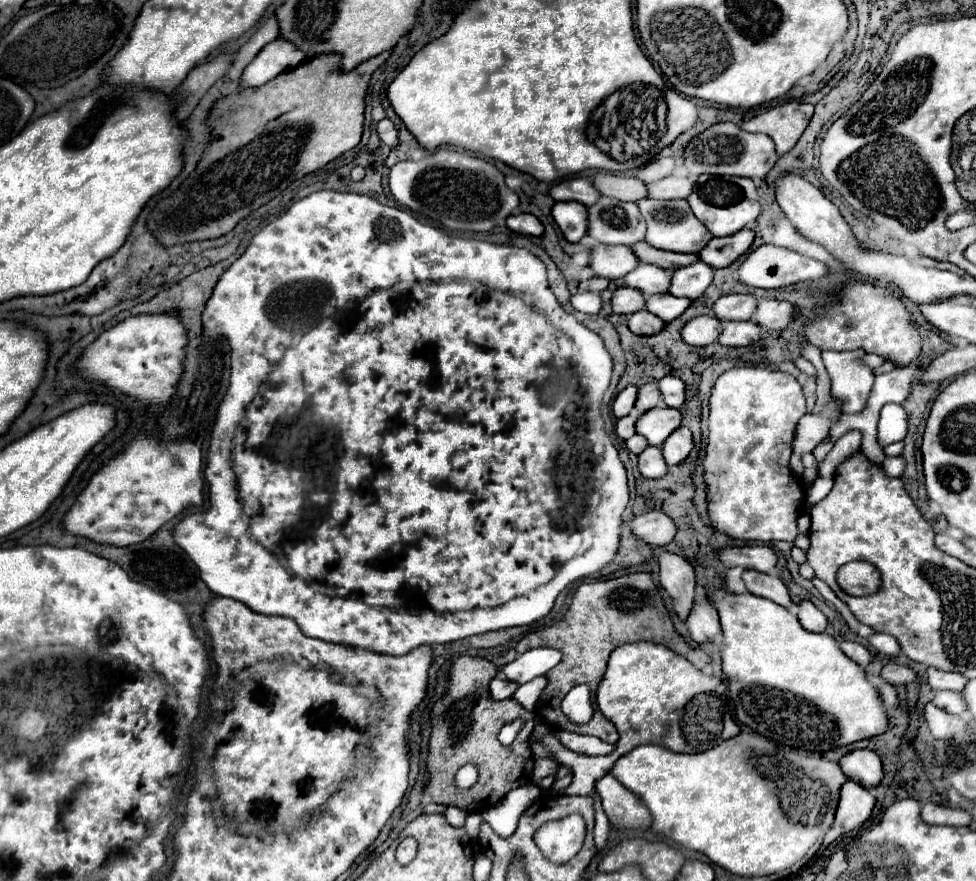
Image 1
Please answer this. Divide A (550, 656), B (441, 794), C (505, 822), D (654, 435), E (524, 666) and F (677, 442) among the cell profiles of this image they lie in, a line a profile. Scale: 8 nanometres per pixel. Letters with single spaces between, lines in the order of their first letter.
A E
B
C
D
F

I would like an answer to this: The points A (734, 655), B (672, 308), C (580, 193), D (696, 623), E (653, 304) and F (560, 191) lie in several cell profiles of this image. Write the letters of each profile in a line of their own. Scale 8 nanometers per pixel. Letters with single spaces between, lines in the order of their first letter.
A
B E
C F
D

